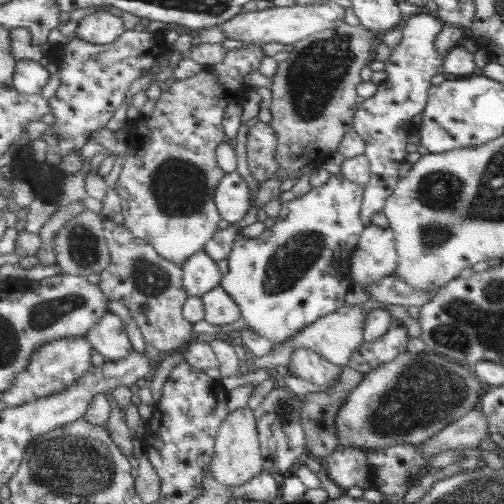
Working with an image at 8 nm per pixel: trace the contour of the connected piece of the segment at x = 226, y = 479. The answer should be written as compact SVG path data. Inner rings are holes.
M244 406L227 413L226 420L219 425L214 438L214 454L211 455L208 468L213 480L233 492L235 486L241 486L243 482L259 476L263 462L259 452L257 420L254 418L253 410Z

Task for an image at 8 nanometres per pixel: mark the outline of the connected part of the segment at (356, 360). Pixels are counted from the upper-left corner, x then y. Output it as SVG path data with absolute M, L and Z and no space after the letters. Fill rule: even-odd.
M393 319L385 334L369 342L363 341L357 346L346 365L365 374L405 352L407 341L405 325Z

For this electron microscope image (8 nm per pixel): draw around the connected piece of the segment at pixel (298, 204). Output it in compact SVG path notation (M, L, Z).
M340 172L329 175L326 182L311 187L306 194L282 201L274 225L267 226L257 238L238 237L227 255L228 271L220 280L220 287L237 305L240 316L255 334L273 344L298 333L304 326L343 305L343 296L353 285L348 264L355 243L364 229L359 218L362 188Z

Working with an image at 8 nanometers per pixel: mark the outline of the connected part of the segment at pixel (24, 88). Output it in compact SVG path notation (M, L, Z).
M19 60L16 63L14 87L21 94L41 94L41 90L49 82L49 70L45 68L45 64L35 60Z

